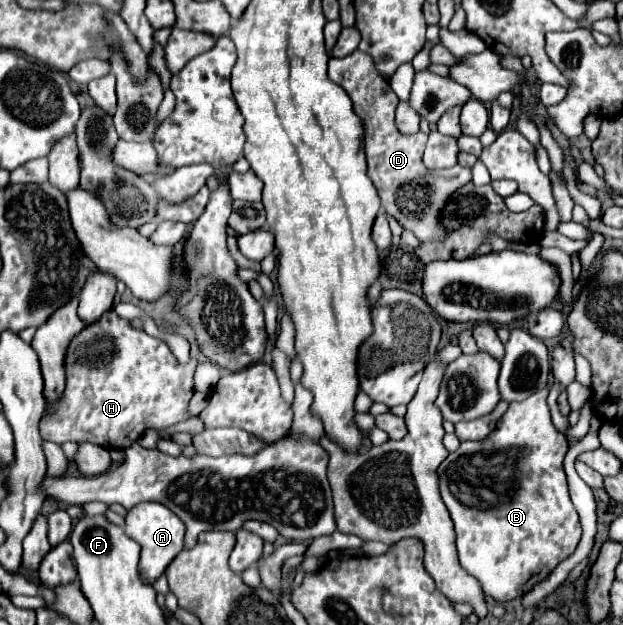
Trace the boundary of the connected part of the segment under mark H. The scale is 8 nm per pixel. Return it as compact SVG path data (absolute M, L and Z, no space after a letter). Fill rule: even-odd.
M108 310L102 314L100 322L86 326L72 340L72 346L66 354L66 390L52 410L46 408L46 414L40 422L40 434L44 440L56 444L74 440L108 448L128 448L150 428L164 430L192 418L188 412L188 402L194 394L194 368L196 364L192 360L182 366L166 342L148 336L142 330L134 330L128 320L122 320L114 310Z

